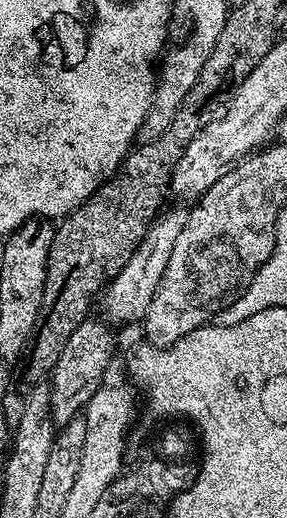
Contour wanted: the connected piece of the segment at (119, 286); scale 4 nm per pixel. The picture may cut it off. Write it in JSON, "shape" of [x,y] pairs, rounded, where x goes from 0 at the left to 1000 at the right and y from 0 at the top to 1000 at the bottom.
{"shape":[[[592,403],[554,409],[537,429],[509,442],[502,461],[488,469],[488,477],[467,490],[439,502],[432,515],[408,531],[390,537],[380,550],[355,560],[348,568],[348,589],[355,581],[355,597],[366,618],[383,624],[397,620],[481,620],[491,622],[516,600],[516,585],[530,585],[530,569],[544,569],[544,554],[557,554],[557,539],[571,539],[571,515],[585,515],[585,500],[599,494],[599,477],[613,471],[613,461],[627,456],[627,446],[641,446],[641,431],[648,429],[652,405]]]}

